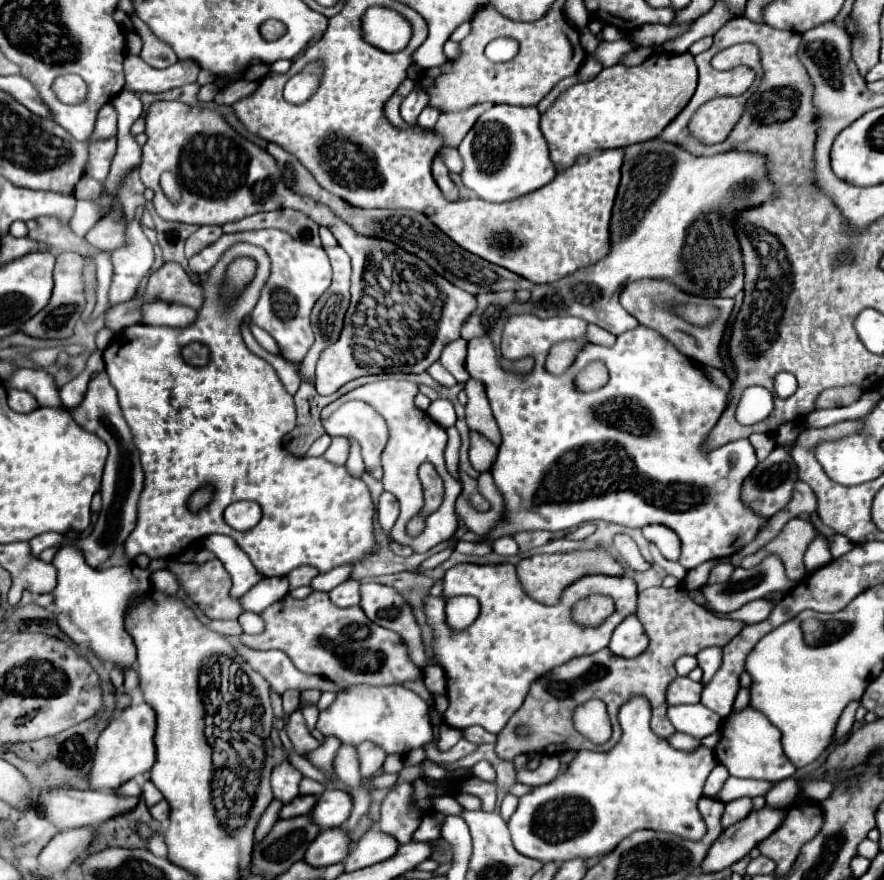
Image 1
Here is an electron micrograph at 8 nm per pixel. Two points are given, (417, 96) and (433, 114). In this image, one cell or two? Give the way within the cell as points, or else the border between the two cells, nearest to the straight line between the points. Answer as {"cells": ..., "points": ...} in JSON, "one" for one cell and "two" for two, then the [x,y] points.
{"cells":"two","points":[[416,127],[419,115],[421,114],[423,109],[428,106]]}

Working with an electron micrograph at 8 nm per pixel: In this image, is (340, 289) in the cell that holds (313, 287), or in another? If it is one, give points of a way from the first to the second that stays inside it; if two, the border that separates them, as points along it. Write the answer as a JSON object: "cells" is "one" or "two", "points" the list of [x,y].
{"cells":"two","points":[[302,362],[315,341],[315,335],[311,326],[312,309],[316,301],[330,287],[333,277],[330,260],[325,249]]}

